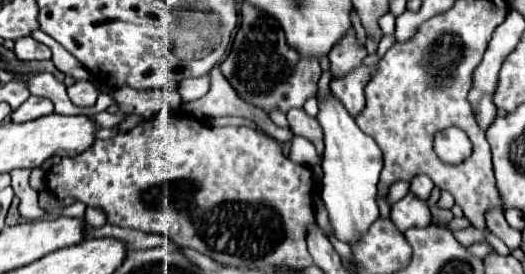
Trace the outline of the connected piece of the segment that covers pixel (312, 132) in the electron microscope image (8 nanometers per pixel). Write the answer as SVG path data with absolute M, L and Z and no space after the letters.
M293 108L287 112L287 120L293 134L305 136L309 142L313 142L313 146L317 148L317 154L323 154L323 131L315 117L305 114L303 108Z

